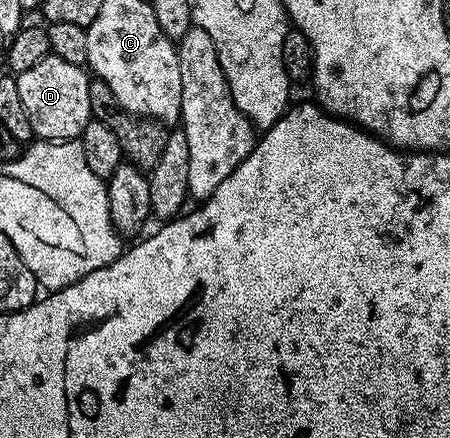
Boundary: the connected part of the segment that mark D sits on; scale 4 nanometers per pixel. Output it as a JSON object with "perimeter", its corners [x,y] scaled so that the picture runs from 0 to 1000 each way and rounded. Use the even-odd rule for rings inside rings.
{"perimeter":[[[107,126],[78,153],[36,169],[36,180],[60,272],[69,272],[76,315],[93,322],[169,322],[178,315],[184,290],[193,290],[207,265],[198,215],[202,176],[182,151]]]}

